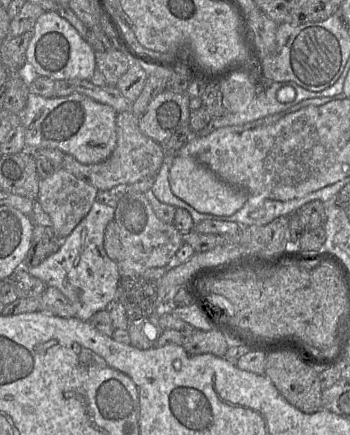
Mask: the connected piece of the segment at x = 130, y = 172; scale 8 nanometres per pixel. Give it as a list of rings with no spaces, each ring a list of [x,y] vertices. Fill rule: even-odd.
[[[131,111],[117,113],[117,145],[111,156],[97,164],[82,164],[72,155],[65,154],[63,168],[98,190],[109,190],[117,185],[129,185],[147,177],[156,177],[168,155],[161,144],[144,135],[139,128],[139,118]]]

